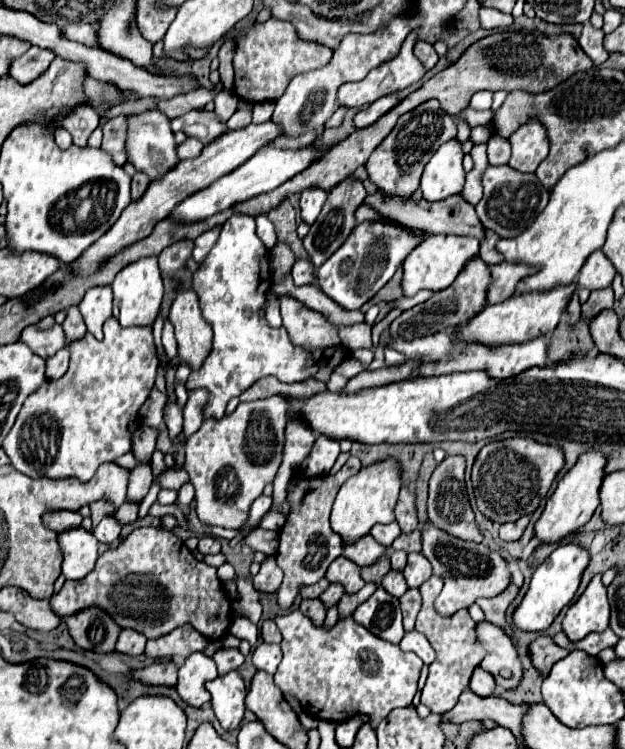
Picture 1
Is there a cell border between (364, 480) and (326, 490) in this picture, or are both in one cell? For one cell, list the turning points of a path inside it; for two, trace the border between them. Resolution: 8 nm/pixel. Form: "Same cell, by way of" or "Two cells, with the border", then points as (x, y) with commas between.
Two cells, with the border (343, 547), (342, 539), (332, 530), (330, 524), (332, 506), (342, 484), (358, 474), (361, 467)

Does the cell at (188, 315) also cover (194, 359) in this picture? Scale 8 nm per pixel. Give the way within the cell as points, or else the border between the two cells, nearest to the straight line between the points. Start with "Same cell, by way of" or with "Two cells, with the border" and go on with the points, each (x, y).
Same cell, by way of (196, 345)

